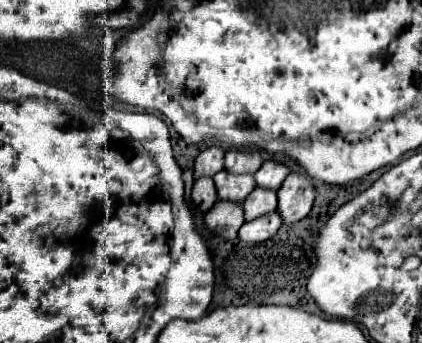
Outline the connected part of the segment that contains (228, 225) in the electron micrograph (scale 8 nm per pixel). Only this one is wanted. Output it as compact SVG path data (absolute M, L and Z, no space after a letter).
M218 201L206 215L204 215L204 225L208 231L214 235L220 235L224 239L236 239L238 229L244 223L244 211L242 205Z

